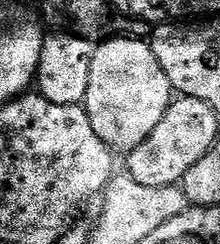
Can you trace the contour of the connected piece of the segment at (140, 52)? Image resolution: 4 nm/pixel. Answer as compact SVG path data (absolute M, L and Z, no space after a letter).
M113 37L96 47L90 61L90 85L86 85L82 106L90 117L90 125L94 125L94 133L113 152L127 153L142 145L154 133L154 125L162 121L173 98L170 81L145 40Z

